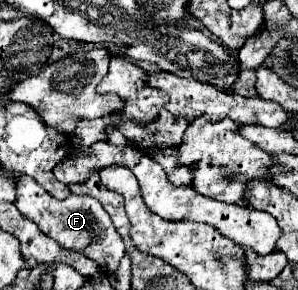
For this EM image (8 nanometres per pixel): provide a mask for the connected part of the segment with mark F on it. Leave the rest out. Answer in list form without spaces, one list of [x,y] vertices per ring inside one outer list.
[[[21,175],[17,179],[17,209],[27,219],[35,221],[37,227],[55,239],[59,245],[65,245],[65,249],[77,249],[79,253],[85,253],[91,261],[95,261],[101,269],[101,273],[115,273],[119,267],[119,261],[125,253],[125,245],[121,241],[121,235],[117,229],[113,229],[113,221],[109,213],[103,209],[103,205],[91,197],[91,195],[75,195],[71,193],[67,199],[55,199],[51,197],[37,181],[33,181],[27,175]]]

